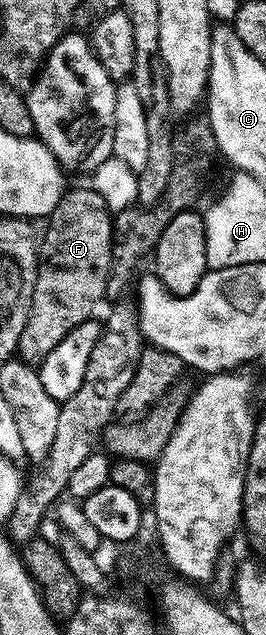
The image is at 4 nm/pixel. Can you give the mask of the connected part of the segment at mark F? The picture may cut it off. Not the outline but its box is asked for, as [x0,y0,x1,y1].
[16,187,112,365]

